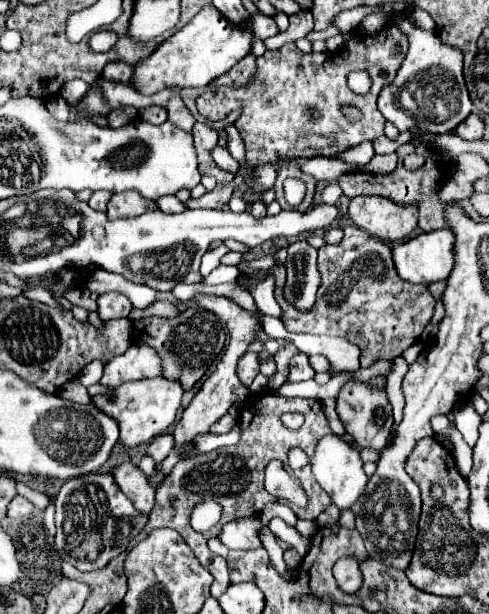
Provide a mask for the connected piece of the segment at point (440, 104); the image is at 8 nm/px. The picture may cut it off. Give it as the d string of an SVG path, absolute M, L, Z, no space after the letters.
M407 21L407 29L401 31L409 35L409 53L403 59L395 79L381 89L377 107L383 113L383 117L389 123L393 123L401 133L411 129L421 129L427 133L451 133L471 113L471 99L463 81L463 55L459 55L459 51L455 51L453 47L439 43L439 35L435 35L435 31L423 31L411 25L409 21Z

